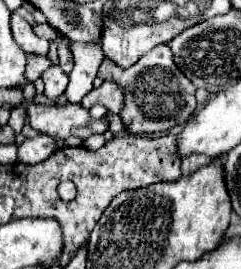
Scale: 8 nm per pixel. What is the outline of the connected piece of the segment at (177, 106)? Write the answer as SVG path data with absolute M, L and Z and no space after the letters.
M156 46L148 54L144 54L134 66L120 68L112 64L110 60L104 60L98 70L98 78L104 80L116 80L118 84L124 84L126 94L126 106L120 112L120 118L128 132L132 134L154 134L154 132L166 132L178 124L184 124L188 116L194 114L196 98L194 98L194 84L176 68L172 60L170 48Z

